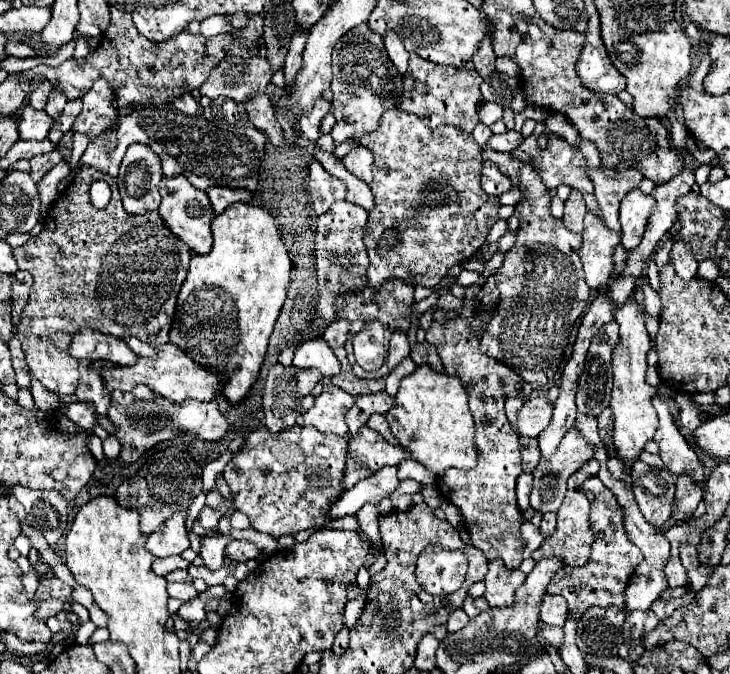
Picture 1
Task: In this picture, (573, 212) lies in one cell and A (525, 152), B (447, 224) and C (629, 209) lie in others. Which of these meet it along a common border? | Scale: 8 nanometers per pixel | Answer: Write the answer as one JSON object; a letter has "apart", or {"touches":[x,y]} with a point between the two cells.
{"A":{"touches":[583,197]},"B":"apart","C":"apart"}

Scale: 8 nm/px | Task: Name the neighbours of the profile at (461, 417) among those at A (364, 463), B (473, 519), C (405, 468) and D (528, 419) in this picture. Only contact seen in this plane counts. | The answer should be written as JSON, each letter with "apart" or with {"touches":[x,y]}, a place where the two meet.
{"A":{"touches":[406,450]},"B":{"touches":[473,425]},"C":{"touches":[423,466]},"D":"apart"}

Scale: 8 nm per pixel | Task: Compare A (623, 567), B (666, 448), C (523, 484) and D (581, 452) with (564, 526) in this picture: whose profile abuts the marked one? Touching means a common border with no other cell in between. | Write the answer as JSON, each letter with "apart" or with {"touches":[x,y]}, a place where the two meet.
{"A":{"touches":[591,542]},"B":"apart","C":"apart","D":{"touches":[562,501]}}

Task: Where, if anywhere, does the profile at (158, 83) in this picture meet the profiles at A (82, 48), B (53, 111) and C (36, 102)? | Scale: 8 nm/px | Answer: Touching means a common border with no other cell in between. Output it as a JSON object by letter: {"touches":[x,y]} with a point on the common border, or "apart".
{"A":{"touches":[84,59]},"B":{"touches":[61,92]},"C":{"touches":[48,82]}}

